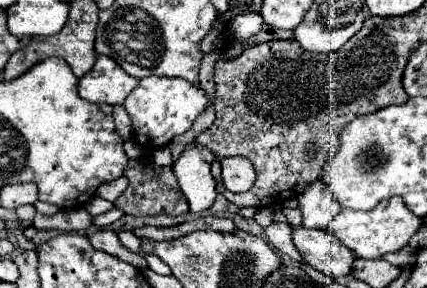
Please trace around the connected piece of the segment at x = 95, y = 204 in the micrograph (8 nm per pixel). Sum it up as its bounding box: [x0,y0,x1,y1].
[85,197,113,215]

